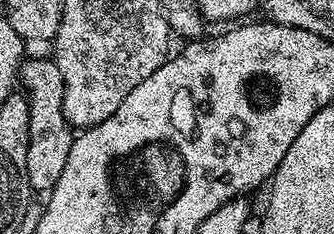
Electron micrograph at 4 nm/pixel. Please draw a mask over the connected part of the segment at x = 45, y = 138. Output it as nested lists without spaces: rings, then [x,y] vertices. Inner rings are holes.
[[[48,56],[22,60],[19,68],[19,85],[29,99],[29,142],[27,143],[27,179],[38,194],[48,194],[59,183],[67,155],[71,155],[75,130],[63,115],[63,74]]]

